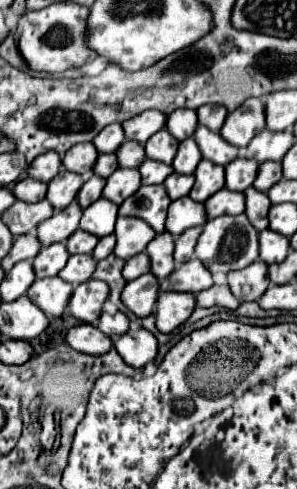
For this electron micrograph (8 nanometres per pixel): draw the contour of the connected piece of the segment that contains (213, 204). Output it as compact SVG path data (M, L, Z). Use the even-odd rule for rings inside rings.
M220 189L204 205L206 205L208 219L214 219L218 215L240 215L244 213L244 193Z

